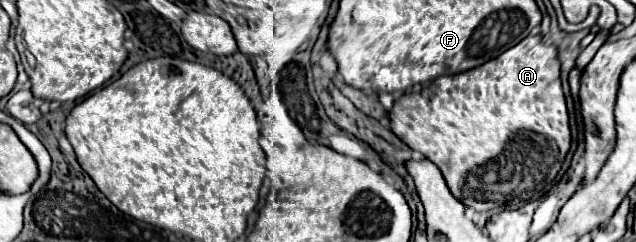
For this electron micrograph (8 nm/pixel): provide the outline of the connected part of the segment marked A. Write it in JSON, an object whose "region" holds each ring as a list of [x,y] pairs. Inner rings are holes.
{"region":[[[541,35],[525,37],[503,55],[471,71],[437,77],[437,81],[419,93],[403,93],[389,113],[393,133],[413,151],[419,151],[433,161],[441,169],[451,193],[475,211],[529,203],[529,189],[533,191],[537,185],[553,183],[571,147],[569,113],[561,87],[557,47],[547,45]],[[531,135],[543,137],[543,145],[551,145],[551,151],[539,149],[539,139],[531,139]]]}

